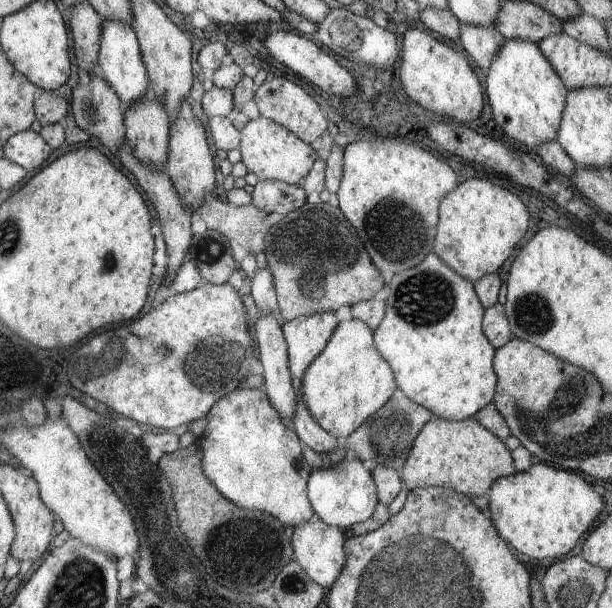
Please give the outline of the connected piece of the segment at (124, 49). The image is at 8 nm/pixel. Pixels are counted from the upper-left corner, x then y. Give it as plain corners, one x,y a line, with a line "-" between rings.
104,19
98,73
114,88
123,105
128,108
148,95
149,72
142,57
141,43
131,25

